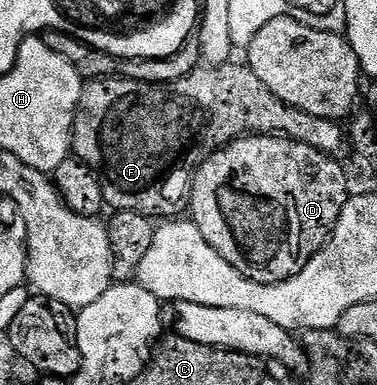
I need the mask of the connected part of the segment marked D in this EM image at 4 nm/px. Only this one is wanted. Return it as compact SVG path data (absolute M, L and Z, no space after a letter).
M245 135L221 147L194 172L188 200L188 211L194 214L192 222L200 229L204 241L244 277L257 283L288 281L330 239L352 194L351 188L346 188L346 171L338 161L320 149L312 149L312 145L281 135Z

